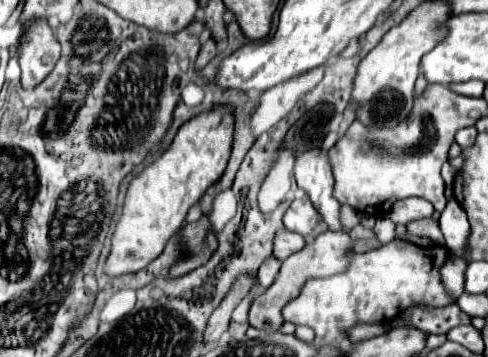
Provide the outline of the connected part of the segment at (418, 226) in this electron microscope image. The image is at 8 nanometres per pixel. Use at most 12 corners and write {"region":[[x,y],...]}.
{"region":[[412,220],[406,224],[410,234],[426,236],[434,244],[444,244],[438,220]]}

